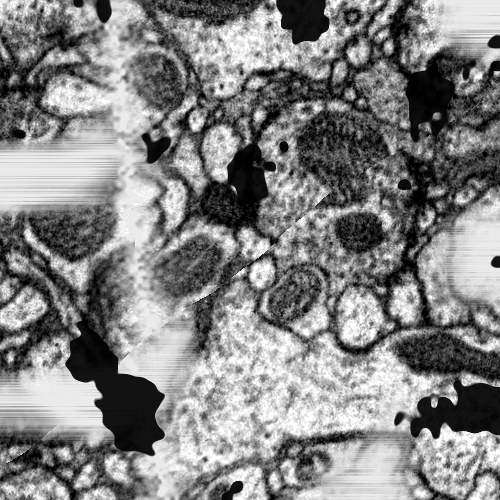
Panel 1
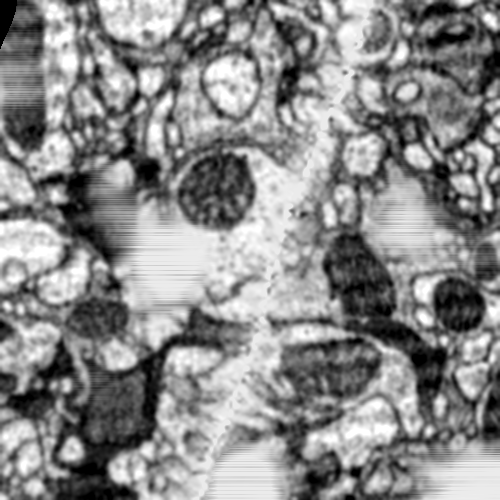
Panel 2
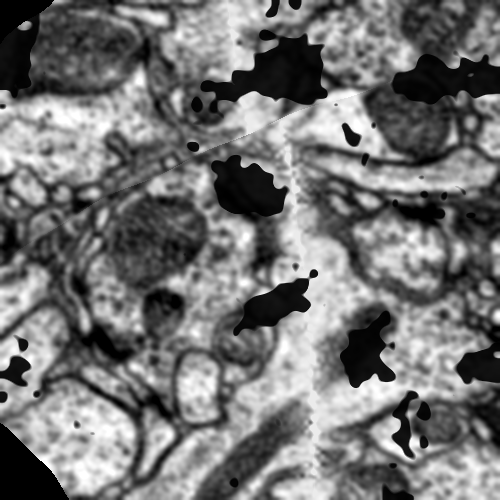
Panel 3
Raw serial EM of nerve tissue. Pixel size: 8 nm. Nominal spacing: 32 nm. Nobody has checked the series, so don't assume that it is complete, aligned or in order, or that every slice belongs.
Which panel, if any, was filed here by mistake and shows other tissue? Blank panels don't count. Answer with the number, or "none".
2

